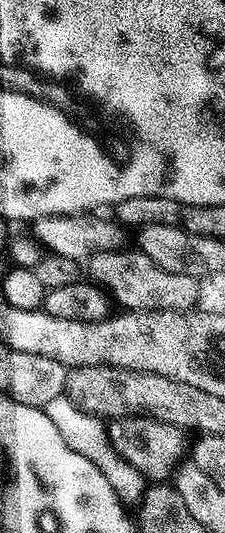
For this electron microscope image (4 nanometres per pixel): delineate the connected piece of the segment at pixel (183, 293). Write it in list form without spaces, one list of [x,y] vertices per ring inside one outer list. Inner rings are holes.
[[[119,249],[96,253],[88,261],[89,282],[106,292],[122,311],[192,311],[198,306],[199,280],[184,277],[184,273],[168,273],[156,261],[144,257],[137,249]]]

